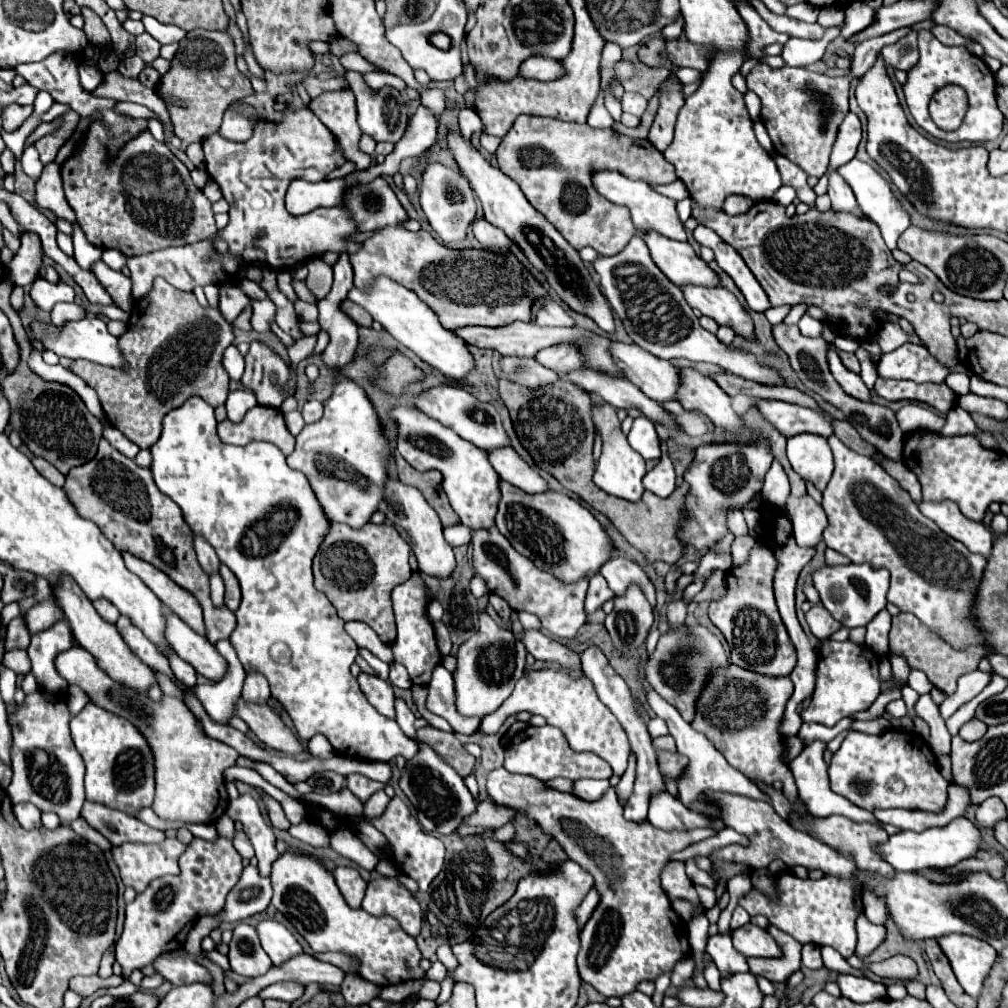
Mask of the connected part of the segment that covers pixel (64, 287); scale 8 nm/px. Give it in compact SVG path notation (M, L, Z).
M41 277L31 285L31 293L29 295L31 295L33 303L43 311L51 311L55 303L73 301L73 297L75 297L73 289L67 283L61 281L57 285L53 285L53 283L49 283L47 279L41 279Z

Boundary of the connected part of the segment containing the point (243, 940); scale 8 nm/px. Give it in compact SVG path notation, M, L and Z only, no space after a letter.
M239 923L233 929L233 939L229 943L229 965L235 973L257 977L271 969L269 955L263 951L257 927Z

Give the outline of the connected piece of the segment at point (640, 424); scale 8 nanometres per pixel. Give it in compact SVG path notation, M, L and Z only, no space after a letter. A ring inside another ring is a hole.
M637 417L633 421L633 427L631 427L631 433L627 435L627 439L629 439L629 445L635 451L639 451L645 459L661 457L661 443L659 443L655 425L647 417Z

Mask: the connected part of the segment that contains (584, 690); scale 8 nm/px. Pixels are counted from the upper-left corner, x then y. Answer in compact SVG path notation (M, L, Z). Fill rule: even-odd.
M563 669L531 671L529 675L523 675L521 681L517 681L515 691L501 705L501 709L497 709L481 719L479 733L487 733L487 735L497 733L509 715L515 715L521 711L531 711L533 715L543 715L549 725L559 727L565 733L565 737L573 749L593 751L599 757L603 757L605 761L609 761L615 775L625 773L627 759L631 753L627 735L625 735L621 723L615 719L615 715L599 701L595 687L591 685L589 679L575 677Z

